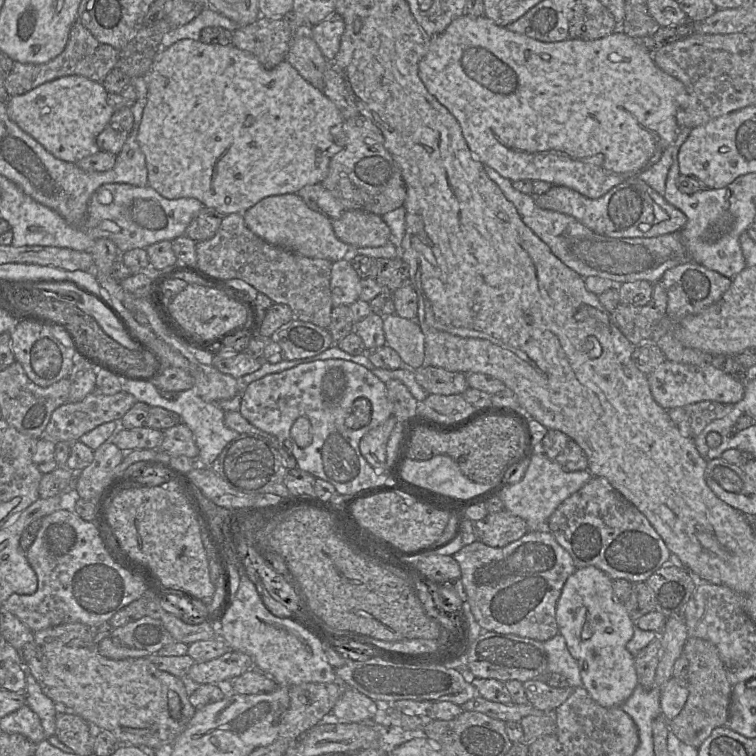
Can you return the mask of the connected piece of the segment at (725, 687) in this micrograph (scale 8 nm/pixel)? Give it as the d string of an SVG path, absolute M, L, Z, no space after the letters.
M688 637L683 654L689 661L686 678L689 694L681 712L669 721L669 728L679 740L698 748L715 728L727 724L733 686L727 679L718 650L711 642L697 637Z

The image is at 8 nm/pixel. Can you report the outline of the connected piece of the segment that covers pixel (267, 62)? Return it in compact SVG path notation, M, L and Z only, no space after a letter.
M260 16L255 22L238 27L233 32L233 45L253 54L266 69L272 69L286 60L292 31L283 18L266 18Z

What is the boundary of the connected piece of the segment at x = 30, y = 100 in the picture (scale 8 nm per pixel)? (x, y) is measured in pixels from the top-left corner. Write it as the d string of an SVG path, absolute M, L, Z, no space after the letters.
M69 75L43 83L25 94L9 97L6 109L10 119L53 156L76 163L100 151L97 137L115 111L107 102L107 94L102 83Z

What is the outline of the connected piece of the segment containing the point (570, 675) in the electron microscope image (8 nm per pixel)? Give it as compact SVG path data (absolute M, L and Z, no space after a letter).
M558 633L544 641L543 645L548 657L546 671L564 675L570 687L582 686L577 661L568 651L564 637Z

